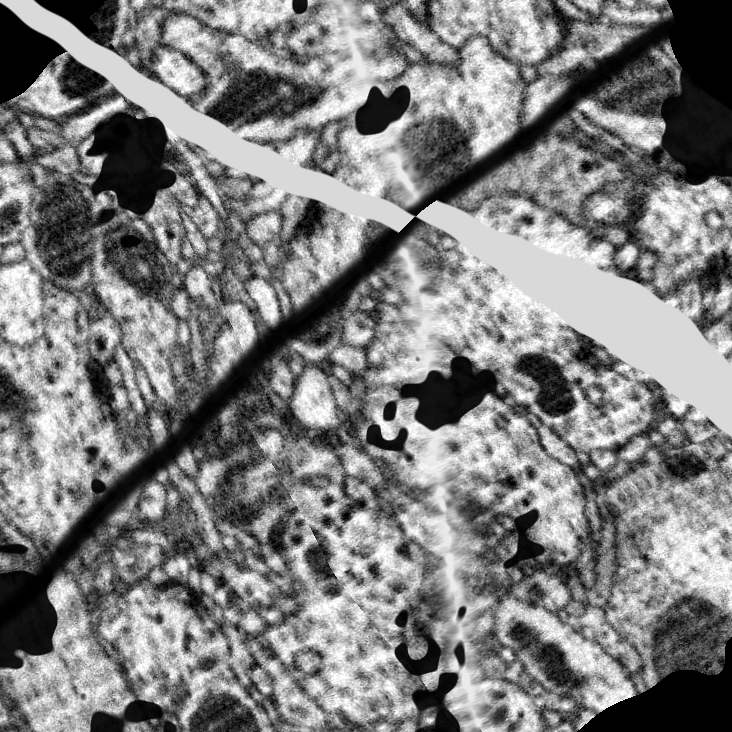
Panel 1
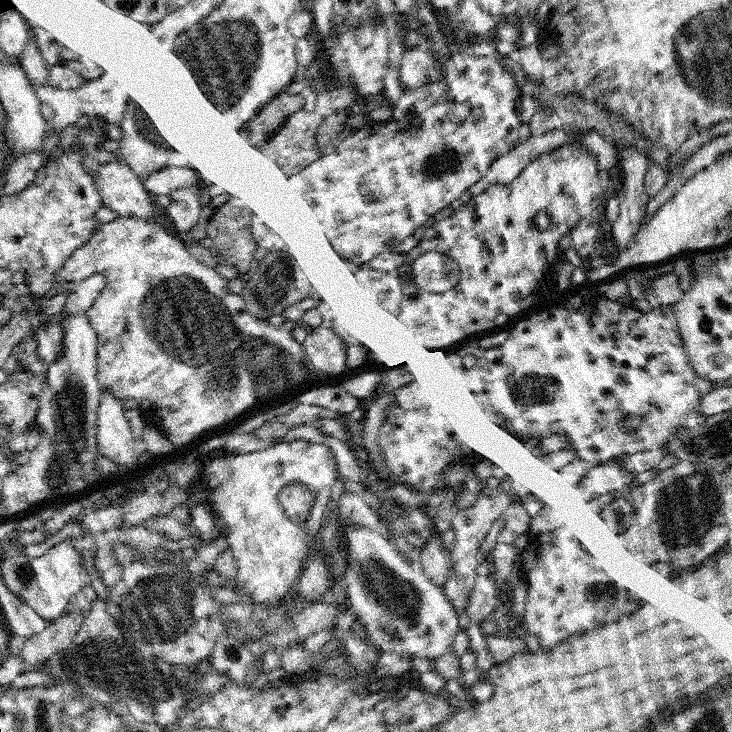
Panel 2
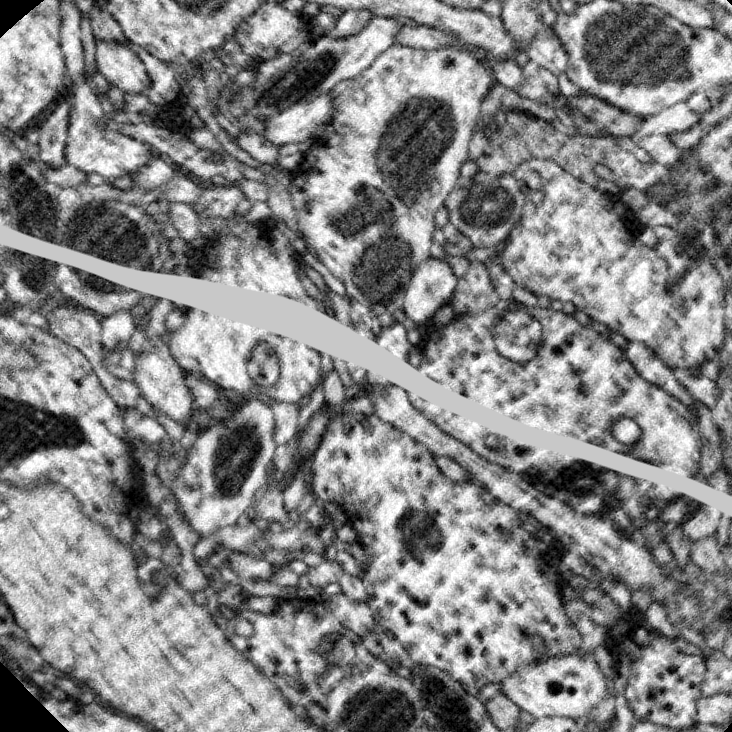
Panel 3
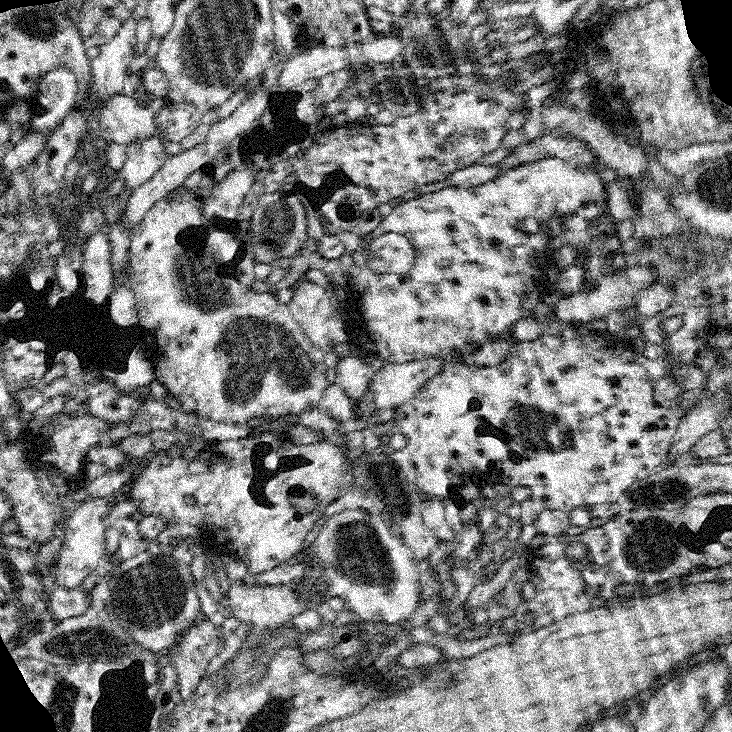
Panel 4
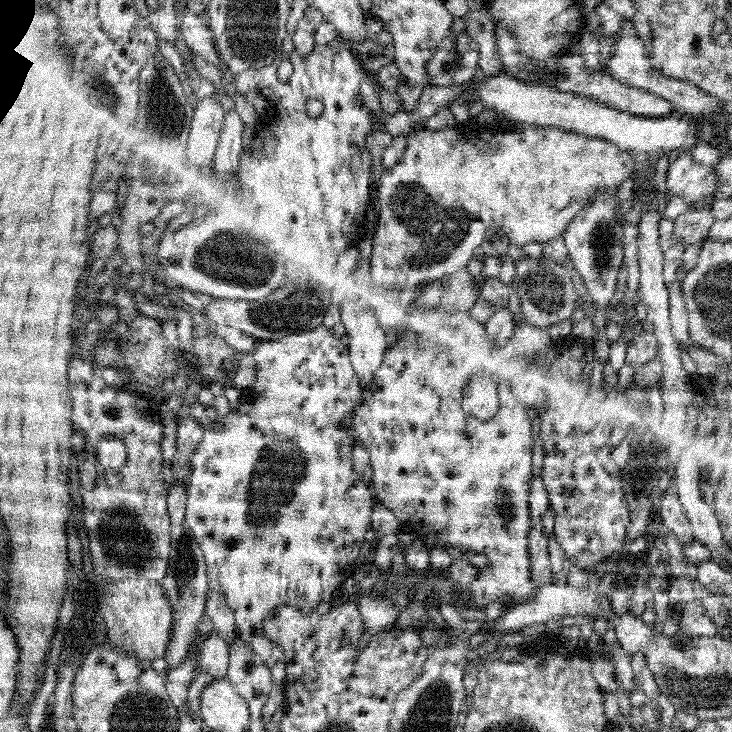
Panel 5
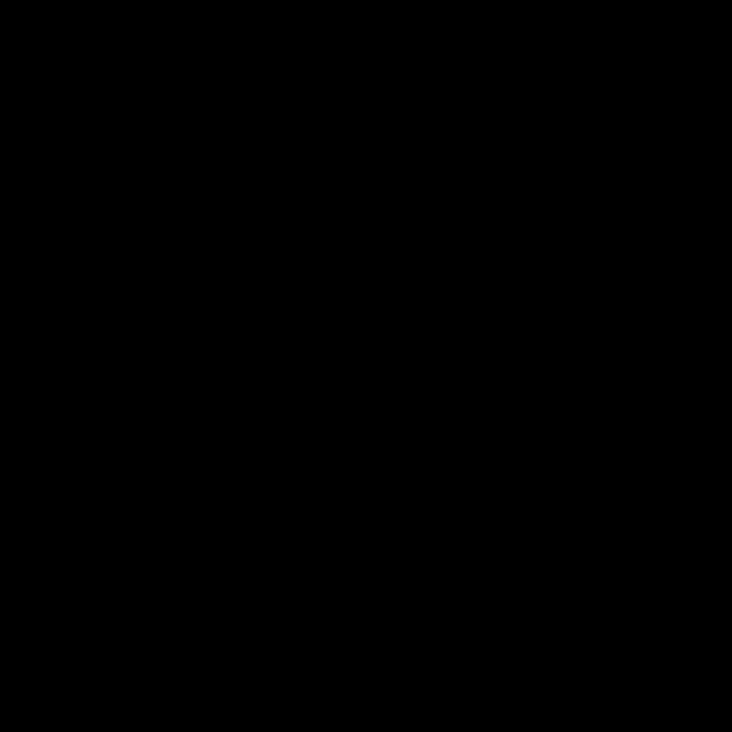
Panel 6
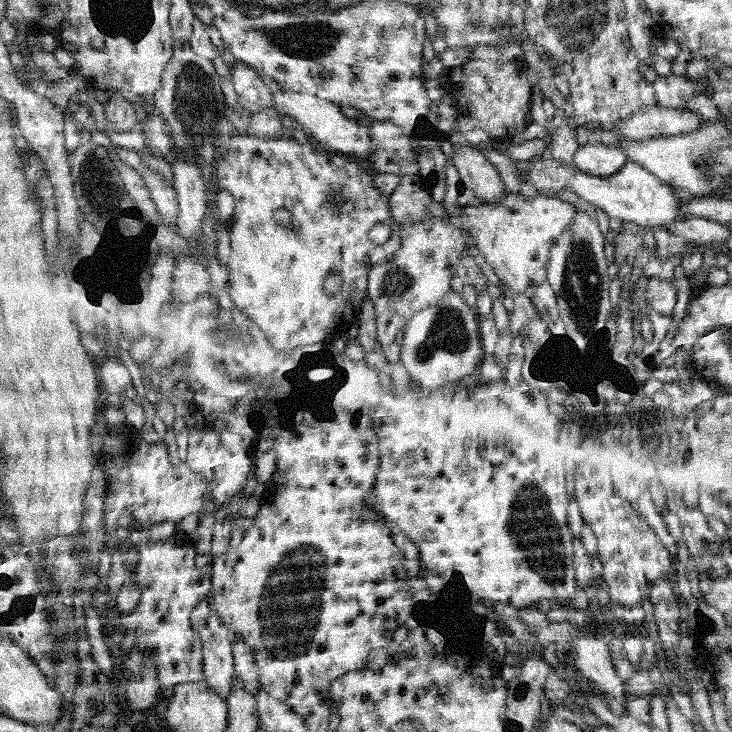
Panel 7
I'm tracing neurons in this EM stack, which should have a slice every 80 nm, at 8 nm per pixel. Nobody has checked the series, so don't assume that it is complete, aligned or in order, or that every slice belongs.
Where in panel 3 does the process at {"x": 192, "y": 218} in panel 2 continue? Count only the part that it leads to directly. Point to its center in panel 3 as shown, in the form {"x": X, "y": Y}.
{"x": 540, "y": 83}

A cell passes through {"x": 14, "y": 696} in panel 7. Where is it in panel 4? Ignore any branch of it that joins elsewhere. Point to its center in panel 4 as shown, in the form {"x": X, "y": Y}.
{"x": 670, "y": 719}

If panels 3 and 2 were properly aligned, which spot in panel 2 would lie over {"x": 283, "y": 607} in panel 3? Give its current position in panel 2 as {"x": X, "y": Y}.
{"x": 529, "y": 572}

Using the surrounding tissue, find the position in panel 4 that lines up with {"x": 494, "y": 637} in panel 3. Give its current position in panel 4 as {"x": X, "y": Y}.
{"x": 640, "y": 427}

